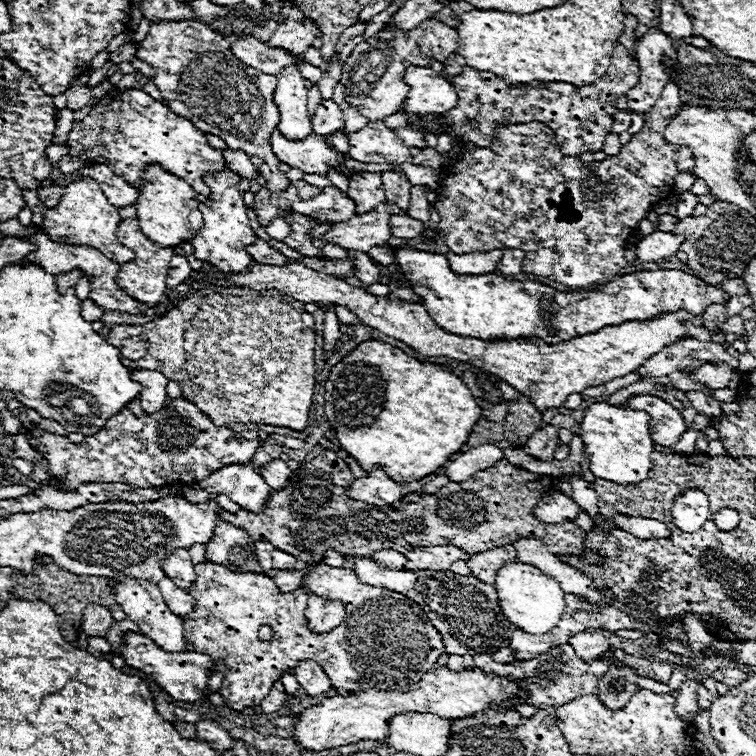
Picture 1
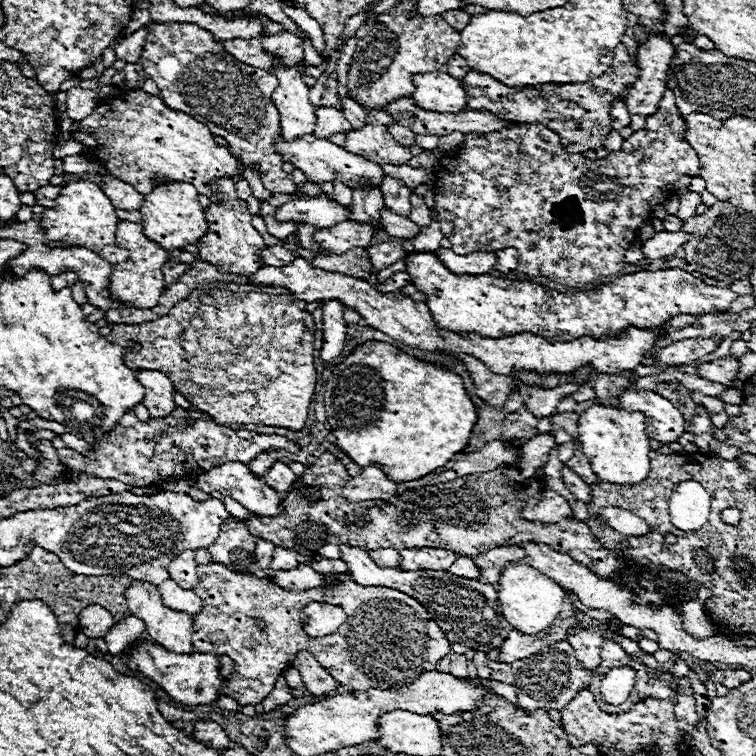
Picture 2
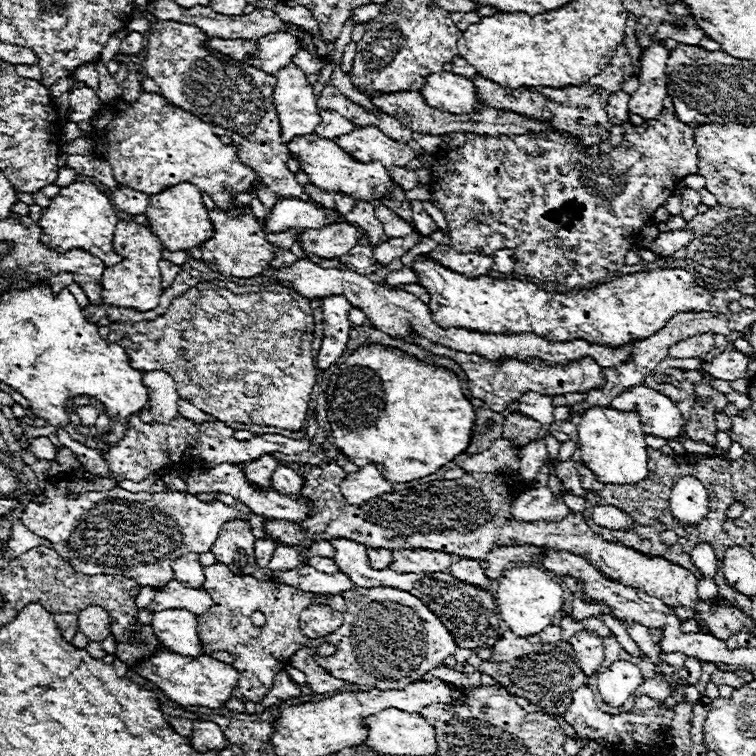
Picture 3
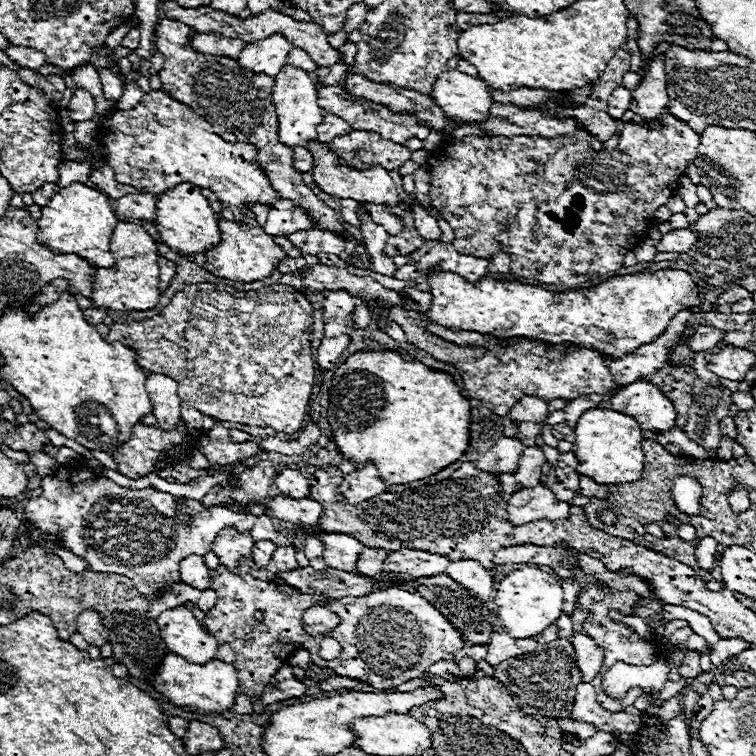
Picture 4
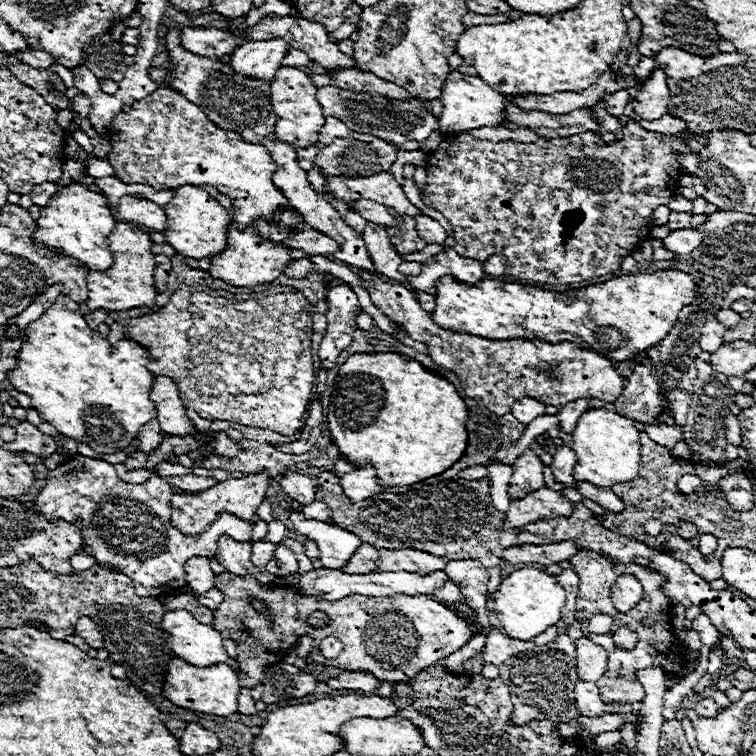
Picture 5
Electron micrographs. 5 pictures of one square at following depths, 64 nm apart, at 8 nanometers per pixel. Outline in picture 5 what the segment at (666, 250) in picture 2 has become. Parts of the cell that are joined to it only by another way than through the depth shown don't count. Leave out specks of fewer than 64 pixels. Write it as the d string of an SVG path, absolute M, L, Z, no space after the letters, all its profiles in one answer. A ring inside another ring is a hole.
M686 228L686 230L672 230L664 240L662 240L662 248L670 250L674 254L690 254L692 250L696 250L704 240L704 234L700 234L694 228Z

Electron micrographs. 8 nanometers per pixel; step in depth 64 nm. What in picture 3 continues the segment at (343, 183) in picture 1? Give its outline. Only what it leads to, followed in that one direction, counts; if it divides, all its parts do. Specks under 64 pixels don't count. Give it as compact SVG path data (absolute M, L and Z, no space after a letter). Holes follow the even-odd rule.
M334 194L334 202L336 202L336 208L342 212L342 214L346 214L346 212L350 212L352 210L352 206L354 206L354 198L352 196L346 196L346 194Z

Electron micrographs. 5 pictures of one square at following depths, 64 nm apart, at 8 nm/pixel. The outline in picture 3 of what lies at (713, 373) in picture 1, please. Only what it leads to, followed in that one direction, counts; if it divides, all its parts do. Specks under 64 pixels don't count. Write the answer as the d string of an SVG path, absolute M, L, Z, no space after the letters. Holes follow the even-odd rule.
M726 350L722 354L718 354L716 358L712 358L710 362L702 364L702 370L714 378L714 380L740 380L746 374L746 366L748 366L748 356L736 350Z

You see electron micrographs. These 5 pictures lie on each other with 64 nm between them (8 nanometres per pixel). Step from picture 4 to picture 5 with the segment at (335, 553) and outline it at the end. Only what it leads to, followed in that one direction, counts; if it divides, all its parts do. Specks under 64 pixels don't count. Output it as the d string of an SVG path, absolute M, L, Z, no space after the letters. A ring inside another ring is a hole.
M290 512L290 520L292 520L296 532L312 538L318 544L320 562L324 568L340 570L340 566L346 566L346 562L362 546L360 538L356 534L342 530L338 526L326 524L326 522L304 520L304 516L300 512Z

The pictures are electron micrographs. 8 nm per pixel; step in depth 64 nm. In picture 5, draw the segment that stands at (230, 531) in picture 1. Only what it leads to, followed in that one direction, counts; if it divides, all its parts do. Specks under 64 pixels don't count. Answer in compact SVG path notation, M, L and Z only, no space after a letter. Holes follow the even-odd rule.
M222 534L218 538L218 550L216 550L216 560L232 574L250 574L256 580L260 580L262 584L270 584L276 578L268 572L262 572L260 568L256 568L250 560L250 548L252 542L236 542L234 538Z

